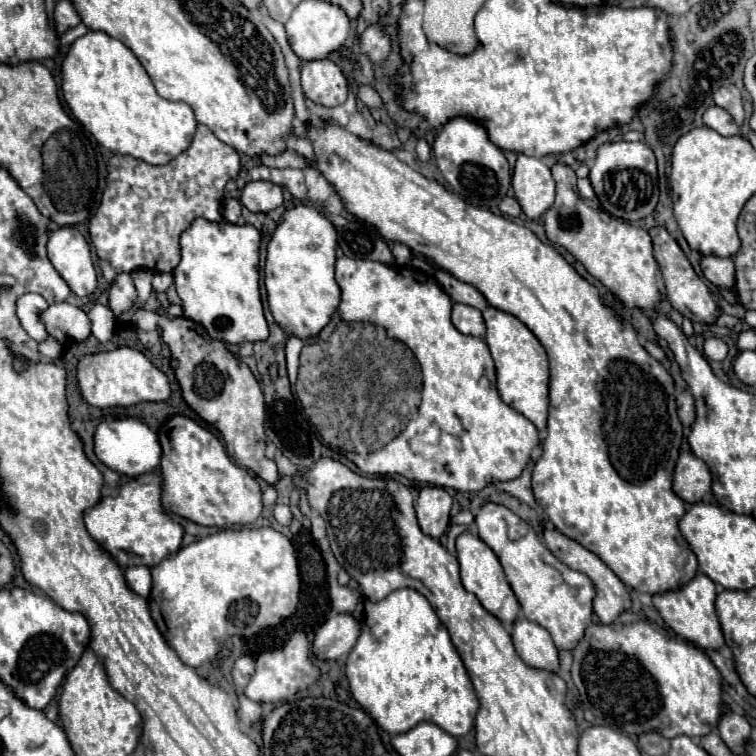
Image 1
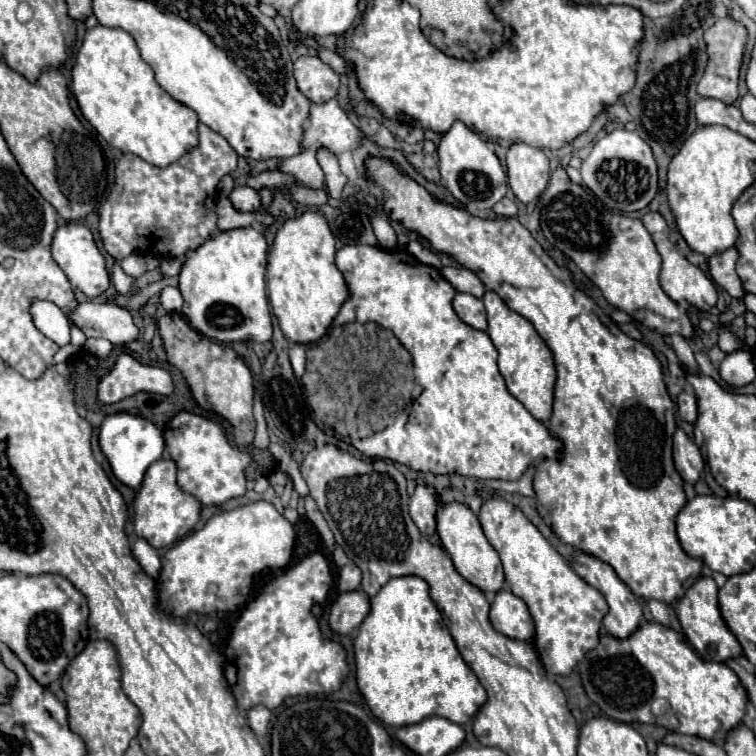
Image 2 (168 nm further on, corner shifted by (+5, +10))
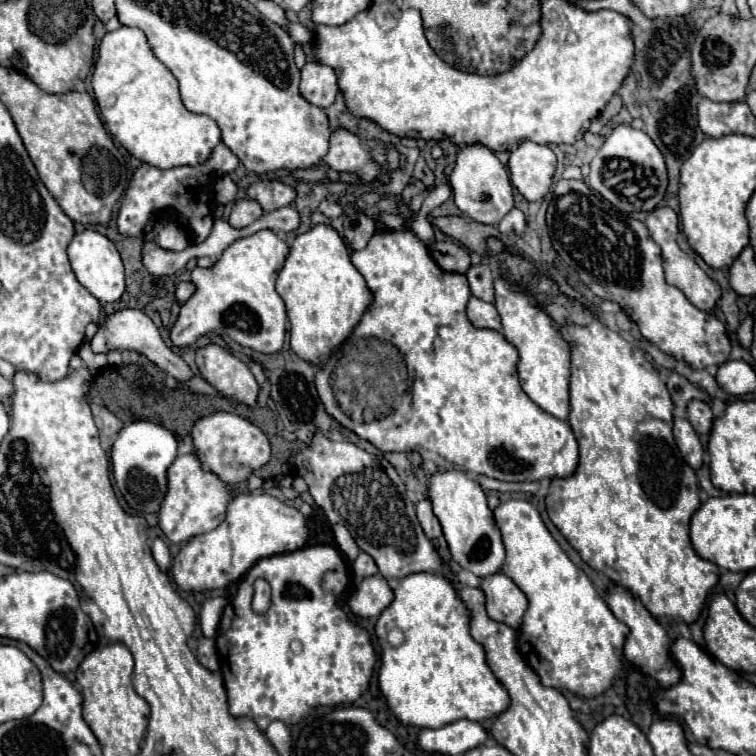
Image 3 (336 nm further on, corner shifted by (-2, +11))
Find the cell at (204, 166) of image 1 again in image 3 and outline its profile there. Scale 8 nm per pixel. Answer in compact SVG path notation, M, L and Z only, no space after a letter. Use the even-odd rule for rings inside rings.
M219 142L215 150L209 154L209 158L197 166L177 166L169 170L155 168L151 164L141 164L123 196L119 216L117 216L117 228L123 236L135 238L143 236L143 228L149 224L153 216L159 216L161 210L173 210L177 212L179 220L189 228L191 232L191 244L199 244L207 238L211 226L213 226L213 212L215 212L215 200L211 190L207 188L213 178L233 172L239 166L239 158L223 144Z

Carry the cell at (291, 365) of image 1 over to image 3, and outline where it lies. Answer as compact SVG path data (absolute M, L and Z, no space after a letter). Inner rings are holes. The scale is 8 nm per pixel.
M409 228L375 232L363 250L355 250L351 254L351 262L365 278L373 300L363 312L349 340L357 343L363 336L377 336L381 340L393 342L405 354L407 370L413 380L413 404L401 406L389 418L371 424L357 424L341 411L333 398L329 378L337 362L332 362L334 357L331 355L326 365L315 376L318 396L328 414L359 438L369 440L375 448L383 452L431 450L441 454L449 462L461 466L463 470L505 482L531 482L541 480L545 476L565 478L575 472L579 460L577 440L567 422L543 412L521 390L515 370L519 358L517 350L499 332L479 330L467 320L465 304L471 296L471 290L463 274L439 268L427 248Z

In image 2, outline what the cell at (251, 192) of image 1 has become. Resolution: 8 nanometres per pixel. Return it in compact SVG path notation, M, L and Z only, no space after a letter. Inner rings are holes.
M236 187L232 193L230 193L230 203L236 211L258 211L260 209L260 197L258 197L258 191L250 189L250 187Z

